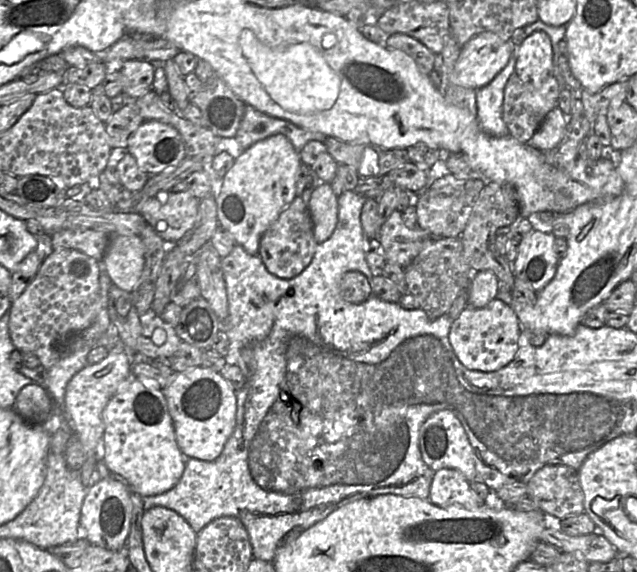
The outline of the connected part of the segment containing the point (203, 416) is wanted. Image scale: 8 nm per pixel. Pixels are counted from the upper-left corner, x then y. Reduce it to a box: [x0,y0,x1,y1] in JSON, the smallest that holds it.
[163,366,237,461]

